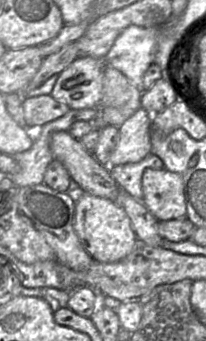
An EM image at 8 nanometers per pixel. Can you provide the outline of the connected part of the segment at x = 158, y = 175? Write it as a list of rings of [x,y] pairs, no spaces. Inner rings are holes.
[[[165,168],[147,169],[142,176],[142,202],[158,221],[187,218],[187,207],[184,195],[184,181],[180,174]]]

